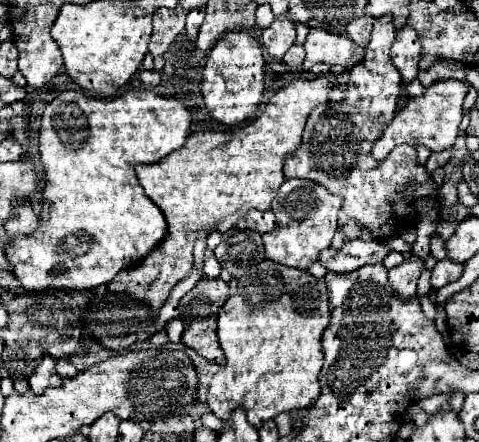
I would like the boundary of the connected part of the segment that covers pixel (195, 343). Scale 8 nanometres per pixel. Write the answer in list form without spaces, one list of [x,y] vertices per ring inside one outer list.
[[[201,279],[187,295],[181,297],[181,305],[179,305],[179,319],[185,325],[185,333],[183,333],[183,343],[191,349],[195,349],[201,357],[223,365],[225,363],[225,355],[221,353],[219,341],[217,341],[217,313],[223,307],[223,303],[229,299],[229,285],[223,279]]]

